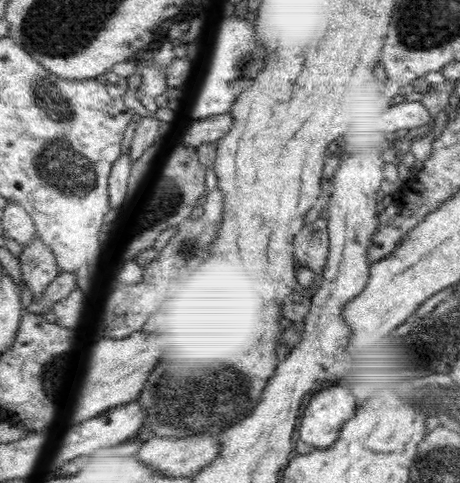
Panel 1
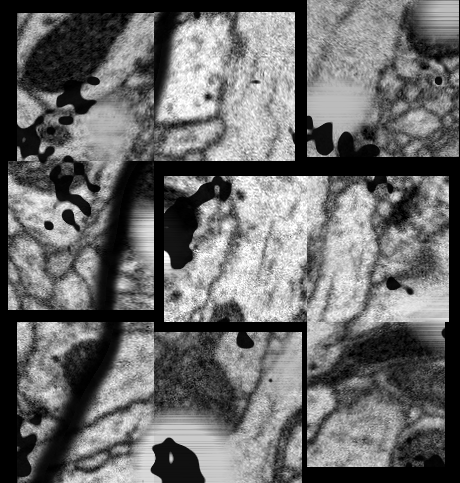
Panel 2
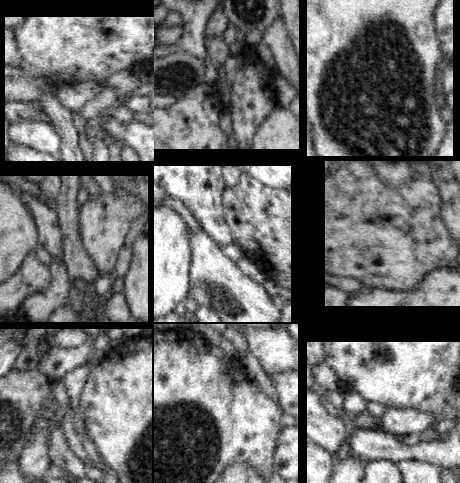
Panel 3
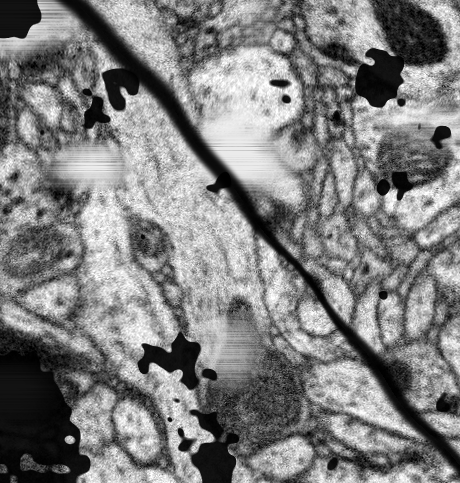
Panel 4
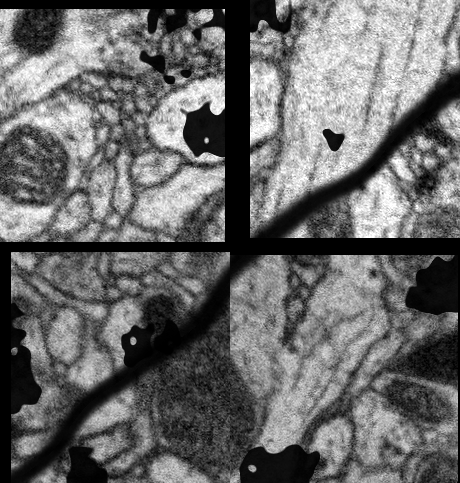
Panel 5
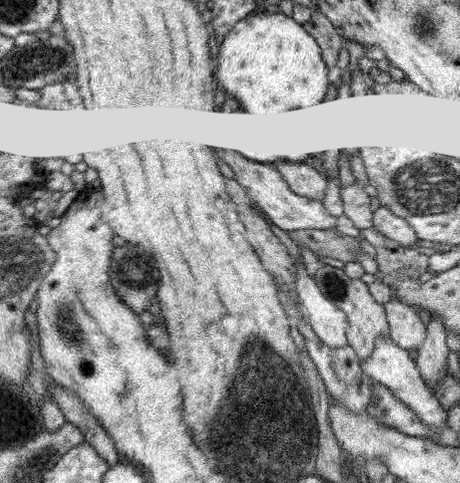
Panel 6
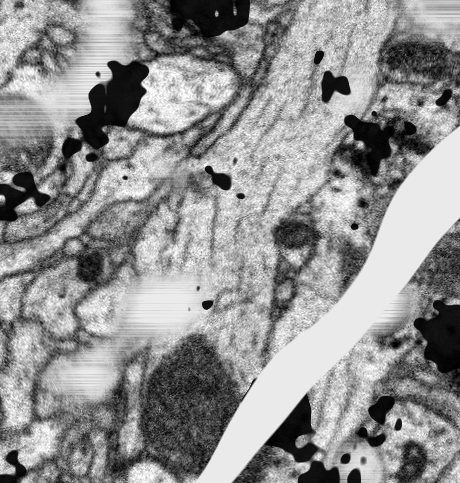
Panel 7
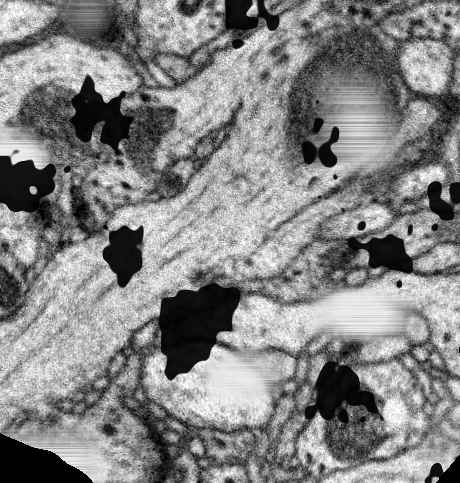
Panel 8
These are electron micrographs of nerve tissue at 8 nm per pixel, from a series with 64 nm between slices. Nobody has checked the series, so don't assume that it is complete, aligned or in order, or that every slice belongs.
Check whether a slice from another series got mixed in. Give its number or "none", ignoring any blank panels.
3

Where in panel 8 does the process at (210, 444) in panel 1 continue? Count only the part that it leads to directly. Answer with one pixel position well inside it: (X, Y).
(426, 65)

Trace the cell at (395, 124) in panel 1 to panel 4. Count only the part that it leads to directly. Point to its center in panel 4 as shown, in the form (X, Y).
(48, 102)

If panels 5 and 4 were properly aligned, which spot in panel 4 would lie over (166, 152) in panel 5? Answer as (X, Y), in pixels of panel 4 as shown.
(290, 134)

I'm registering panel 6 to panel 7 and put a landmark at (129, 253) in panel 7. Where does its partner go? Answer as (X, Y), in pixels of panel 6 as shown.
(302, 268)

